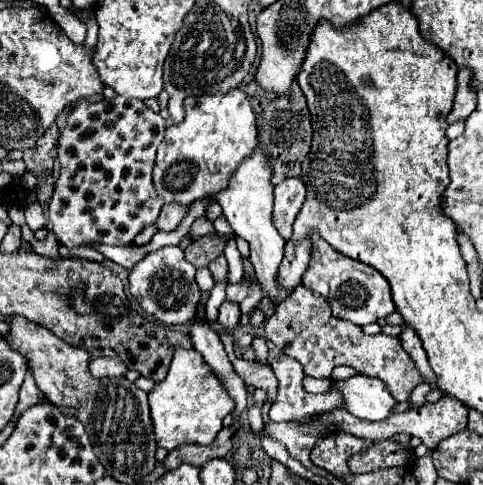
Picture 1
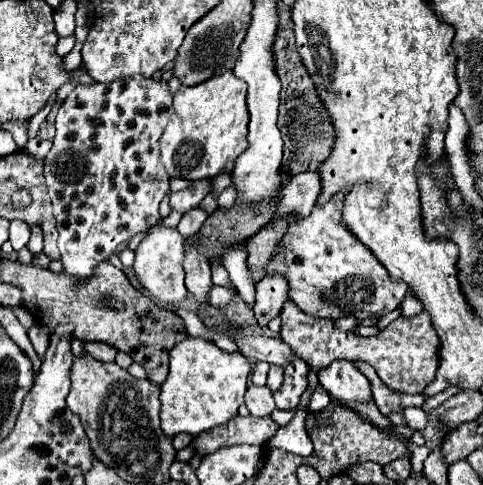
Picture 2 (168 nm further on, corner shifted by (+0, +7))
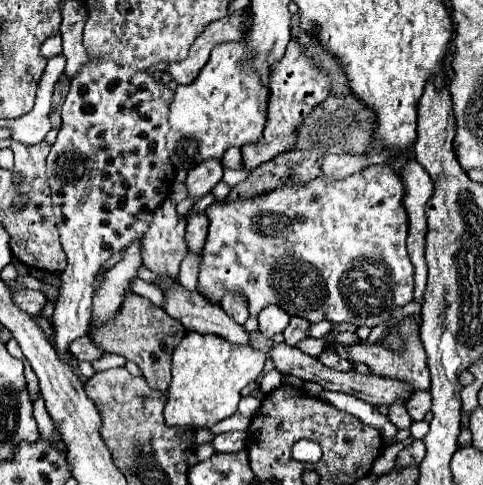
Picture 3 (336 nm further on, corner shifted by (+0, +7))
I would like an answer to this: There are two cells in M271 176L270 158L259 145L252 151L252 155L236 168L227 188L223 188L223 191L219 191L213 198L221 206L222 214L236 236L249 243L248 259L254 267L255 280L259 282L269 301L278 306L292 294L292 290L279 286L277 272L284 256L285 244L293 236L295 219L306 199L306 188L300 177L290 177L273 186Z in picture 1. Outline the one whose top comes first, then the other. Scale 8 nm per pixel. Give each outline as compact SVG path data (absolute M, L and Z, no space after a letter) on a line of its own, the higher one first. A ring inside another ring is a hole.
M259 145L252 151L252 155L244 159L236 168L227 188L223 188L223 191L219 191L213 198L221 206L222 214L236 236L242 237L249 243L250 255L248 259L251 260L254 267L255 280L259 282L263 294L267 295L269 301L278 306L292 294L292 290L281 288L277 278L286 242L282 235L279 235L272 222L274 186L271 176L270 158L268 158L268 153L264 152Z
M290 177L274 186L273 226L285 242L293 236L293 225L306 199L306 188L300 177Z

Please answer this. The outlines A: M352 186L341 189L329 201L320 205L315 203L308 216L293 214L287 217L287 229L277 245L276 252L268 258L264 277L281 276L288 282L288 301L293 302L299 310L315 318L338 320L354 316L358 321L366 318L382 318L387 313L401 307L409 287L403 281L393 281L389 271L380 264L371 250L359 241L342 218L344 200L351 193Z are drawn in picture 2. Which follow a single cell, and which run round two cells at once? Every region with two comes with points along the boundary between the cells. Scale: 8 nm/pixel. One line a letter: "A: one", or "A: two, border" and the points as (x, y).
A: one

